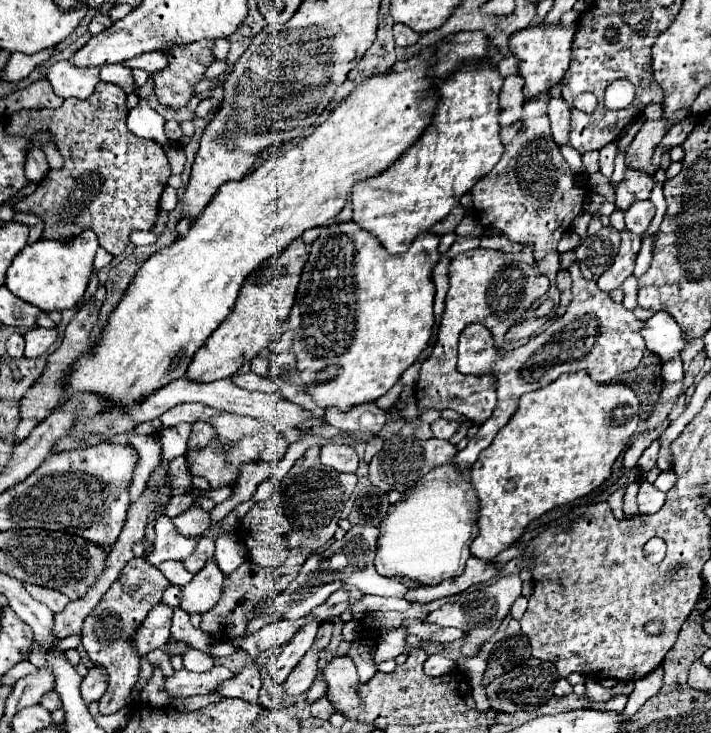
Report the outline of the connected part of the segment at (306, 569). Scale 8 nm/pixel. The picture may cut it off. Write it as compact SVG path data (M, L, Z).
M353 525L345 533L343 539L333 541L325 551L319 551L319 553L309 555L307 561L303 563L299 575L287 585L287 589L283 589L277 595L265 597L263 603L259 603L257 609L255 609L257 617L275 615L275 617L279 617L283 621L299 621L305 615L309 615L315 607L319 607L321 603L325 603L327 597L333 591L337 591L339 587L343 587L343 585L355 585L363 593L371 593L371 595L405 597L409 593L409 587L405 587L403 583L391 583L389 579L381 577L375 571L375 567L373 567L377 539L379 539L379 527Z

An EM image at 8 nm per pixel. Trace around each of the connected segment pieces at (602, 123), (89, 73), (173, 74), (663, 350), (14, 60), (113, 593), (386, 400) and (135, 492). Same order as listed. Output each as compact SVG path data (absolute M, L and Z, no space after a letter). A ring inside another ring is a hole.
M637 101L621 111L603 111L603 113L581 113L573 109L571 115L571 145L580 154L587 151L599 151L607 143L613 143L625 125L629 125L643 109Z
M57 61L49 67L45 77L59 97L89 99L95 91L95 85L99 83L99 67L79 69L71 67L69 61Z
M203 39L203 41L197 41L197 43L187 43L187 45L177 45L177 47L173 45L173 47L165 49L165 57L169 59L167 67L151 75L151 79L153 79L153 91L157 95L157 101L163 107L181 109L181 107L185 107L191 101L191 97L195 95L195 85L201 79L205 79L207 67L215 61L213 45L215 45L213 39Z
M667 311L653 313L653 317L645 321L639 333L645 339L647 349L659 355L661 361L669 361L685 349L683 329L675 323L675 319Z
M53 49L35 53L35 55L25 55L25 53L11 53L5 69L3 69L3 79L5 81L21 81L25 79L39 63L47 61L53 55Z
M133 557L121 569L117 581L111 585L111 591L107 591L97 603L97 607L91 611L91 615L87 615L83 623L81 643L89 653L91 661L103 665L107 671L107 691L99 699L101 715L111 715L117 709L125 707L127 695L139 679L139 653L131 643L133 635L147 617L147 613L161 601L167 585L169 581L155 565L147 563L145 557Z
M395 383L395 387L391 387L391 391L387 391L379 401L375 401L381 409L391 409L396 403L397 399L399 399L399 393L403 391L403 385L401 383Z
M135 435L129 441L139 453L139 461L137 461L133 481L131 481L131 487L129 487L131 503L135 503L139 499L139 495L143 493L143 489L145 489L149 473L161 461L161 443L159 443L159 435Z

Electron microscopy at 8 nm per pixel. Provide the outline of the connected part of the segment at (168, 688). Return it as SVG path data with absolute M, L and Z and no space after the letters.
M213 667L205 673L193 673L187 669L173 671L173 675L165 677L165 693L169 697L189 697L189 695L207 695L217 683L229 679L231 671L227 667Z

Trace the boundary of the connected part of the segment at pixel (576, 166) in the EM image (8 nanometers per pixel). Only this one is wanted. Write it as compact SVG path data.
M561 145L559 149L561 149L561 155L565 157L565 161L569 163L569 167L571 167L577 175L587 175L585 169L583 169L583 165L581 165L581 155L579 155L571 145Z

